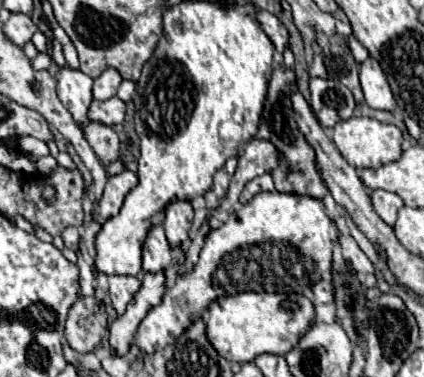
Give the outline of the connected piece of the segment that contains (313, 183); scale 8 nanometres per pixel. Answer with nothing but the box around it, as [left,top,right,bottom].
[254,64,326,198]

